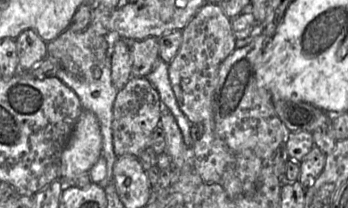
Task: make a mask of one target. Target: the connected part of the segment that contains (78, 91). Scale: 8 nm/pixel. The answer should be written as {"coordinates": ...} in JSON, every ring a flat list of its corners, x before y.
{"coordinates":[[108,56,101,76,93,81,80,80,62,68,55,73,55,77,79,97,83,109,91,111,98,119,102,134,102,156,107,164,105,184,113,181,113,166,117,159,113,146,112,121,113,107,119,91,112,83,111,72,111,57]]}

